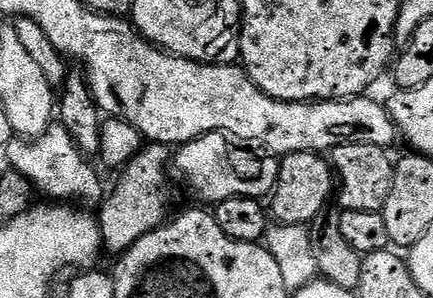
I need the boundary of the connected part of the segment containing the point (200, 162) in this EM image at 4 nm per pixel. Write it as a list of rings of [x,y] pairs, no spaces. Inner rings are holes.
[[[198,137],[178,146],[173,157],[173,169],[187,180],[187,185],[203,201],[218,203],[234,197],[266,198],[274,190],[279,178],[280,158],[264,155],[243,143],[235,145],[207,145],[207,137]],[[259,152],[259,153],[254,153]],[[267,193],[267,194],[266,194]]]

